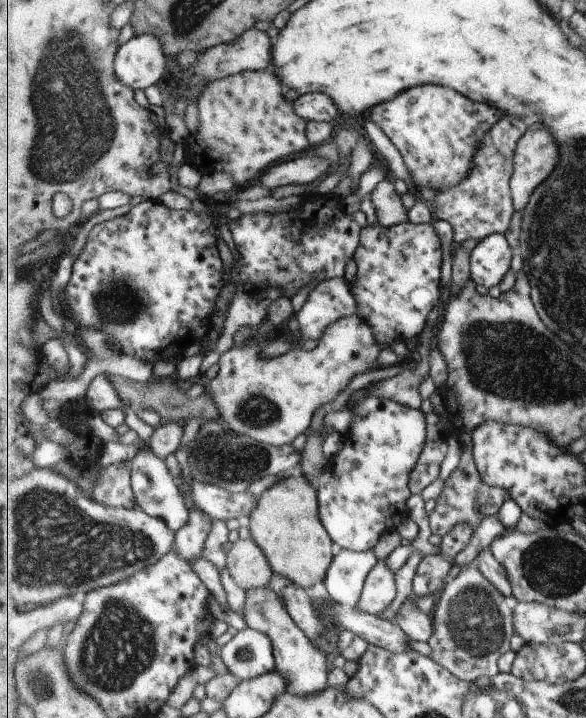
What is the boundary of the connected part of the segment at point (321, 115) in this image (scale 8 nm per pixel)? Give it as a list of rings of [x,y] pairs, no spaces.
[[[325,94],[301,95],[294,102],[294,109],[296,114],[305,121],[333,122],[339,114],[333,100]]]

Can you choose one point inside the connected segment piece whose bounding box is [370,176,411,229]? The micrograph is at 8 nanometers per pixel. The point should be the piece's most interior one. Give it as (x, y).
(389, 208)

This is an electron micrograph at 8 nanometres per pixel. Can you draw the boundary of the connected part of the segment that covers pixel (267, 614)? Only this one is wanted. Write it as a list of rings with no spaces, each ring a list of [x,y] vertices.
[[[267,587],[252,588],[245,593],[243,618],[249,627],[265,633],[272,640],[276,668],[286,678],[288,692],[294,695],[314,695],[326,689],[327,656],[293,620],[281,593],[276,594]]]

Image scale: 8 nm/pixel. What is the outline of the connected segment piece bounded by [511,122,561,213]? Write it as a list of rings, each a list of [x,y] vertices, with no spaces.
[[[541,122],[533,124],[529,128],[529,132],[526,132],[524,138],[520,140],[520,144],[516,150],[516,158],[514,159],[514,173],[511,186],[512,199],[517,211],[524,212],[537,187],[541,183],[545,183],[547,178],[555,172],[559,160],[561,160],[561,152],[559,152],[559,144],[555,142],[553,134]]]

